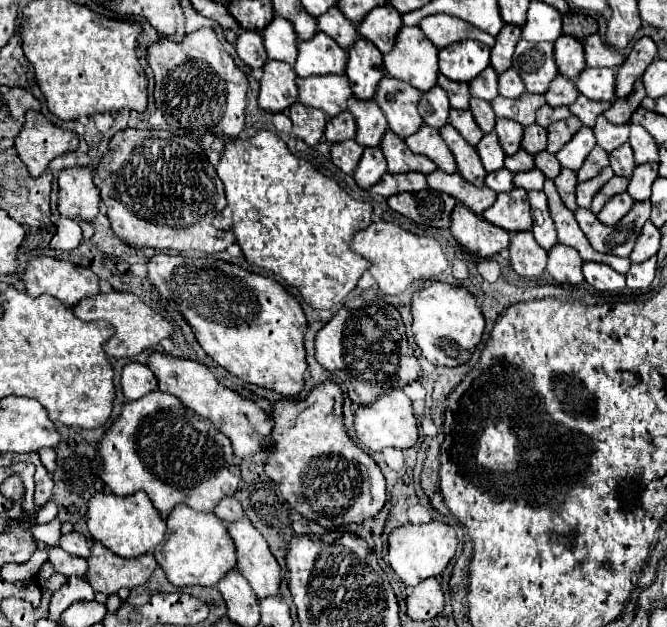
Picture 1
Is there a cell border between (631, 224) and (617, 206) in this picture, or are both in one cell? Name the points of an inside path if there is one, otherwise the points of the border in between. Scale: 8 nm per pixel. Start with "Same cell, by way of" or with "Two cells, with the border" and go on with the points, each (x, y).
Two cells, with the border (596, 214), (596, 217), (604, 225), (612, 226), (618, 223), (620, 219), (623, 219), (628, 211), (632, 210), (635, 202)

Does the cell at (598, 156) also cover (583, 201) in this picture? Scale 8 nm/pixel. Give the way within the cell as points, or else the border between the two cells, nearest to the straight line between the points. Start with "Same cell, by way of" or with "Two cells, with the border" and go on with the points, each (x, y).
Two cells, with the border (579, 182), (589, 181), (590, 179), (597, 177), (607, 166), (609, 166)

